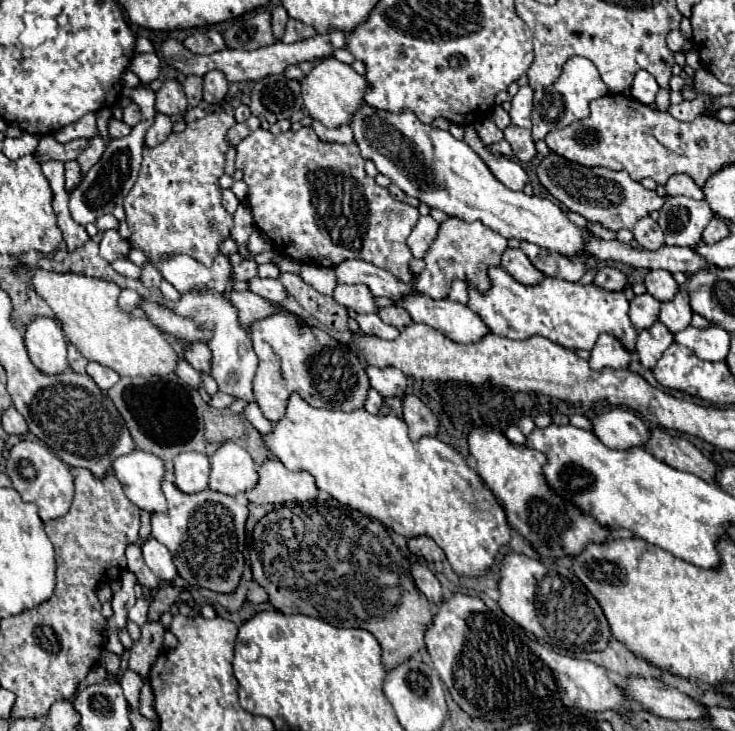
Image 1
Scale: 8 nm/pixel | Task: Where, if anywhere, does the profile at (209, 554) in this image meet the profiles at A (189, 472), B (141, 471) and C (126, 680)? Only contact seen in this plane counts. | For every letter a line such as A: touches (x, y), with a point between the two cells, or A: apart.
A: touches (188, 493)
B: touches (165, 499)
C: apart

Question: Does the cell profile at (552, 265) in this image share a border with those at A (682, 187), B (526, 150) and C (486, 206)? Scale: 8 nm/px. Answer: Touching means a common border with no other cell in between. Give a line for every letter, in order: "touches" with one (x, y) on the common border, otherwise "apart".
A: apart
B: apart
C: touches (550, 249)

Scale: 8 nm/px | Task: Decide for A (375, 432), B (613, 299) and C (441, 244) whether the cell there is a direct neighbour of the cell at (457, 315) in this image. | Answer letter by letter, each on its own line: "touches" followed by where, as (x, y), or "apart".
A: apart
B: touches (471, 311)
C: touches (429, 296)

